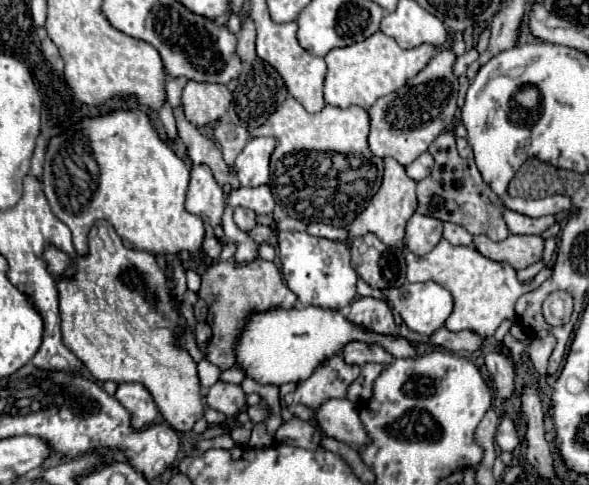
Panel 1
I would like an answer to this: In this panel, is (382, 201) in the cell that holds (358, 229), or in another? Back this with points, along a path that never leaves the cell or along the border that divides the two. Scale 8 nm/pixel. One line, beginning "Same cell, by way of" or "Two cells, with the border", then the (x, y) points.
Same cell, by way of (359, 228), (376, 221)

